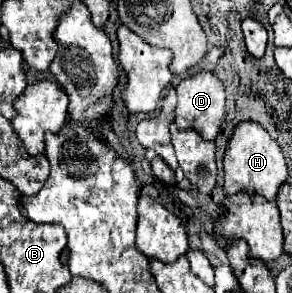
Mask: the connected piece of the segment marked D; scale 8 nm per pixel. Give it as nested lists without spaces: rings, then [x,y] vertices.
[[[202,71],[202,73],[194,73],[186,79],[182,79],[178,83],[176,91],[178,91],[178,107],[176,107],[176,121],[174,123],[180,129],[196,129],[200,135],[214,141],[220,131],[220,123],[224,119],[226,91],[222,87],[222,81],[214,73]]]

